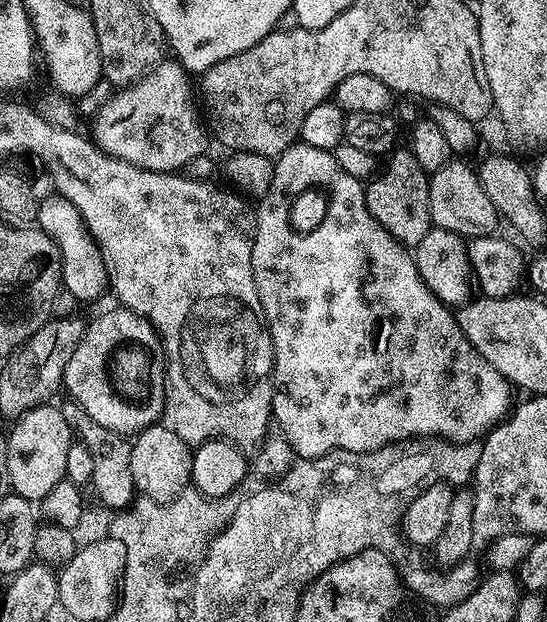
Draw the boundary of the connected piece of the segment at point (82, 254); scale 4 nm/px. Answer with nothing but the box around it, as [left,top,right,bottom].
[37,193,108,304]

